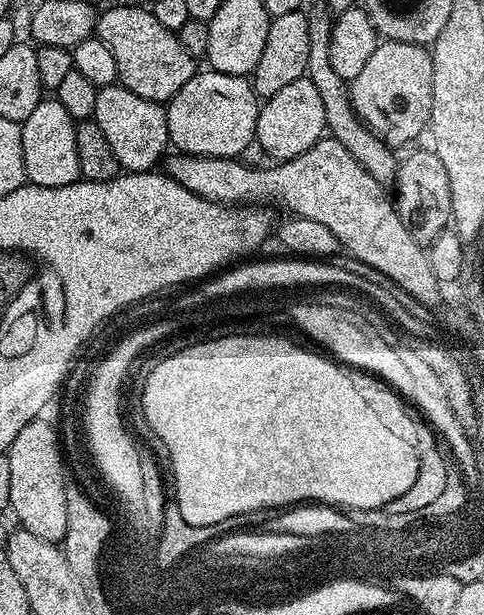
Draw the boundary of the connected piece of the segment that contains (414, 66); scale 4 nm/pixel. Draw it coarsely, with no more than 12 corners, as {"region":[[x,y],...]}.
{"region":[[381,40],[350,82],[352,106],[389,146],[432,120],[432,55]]}

